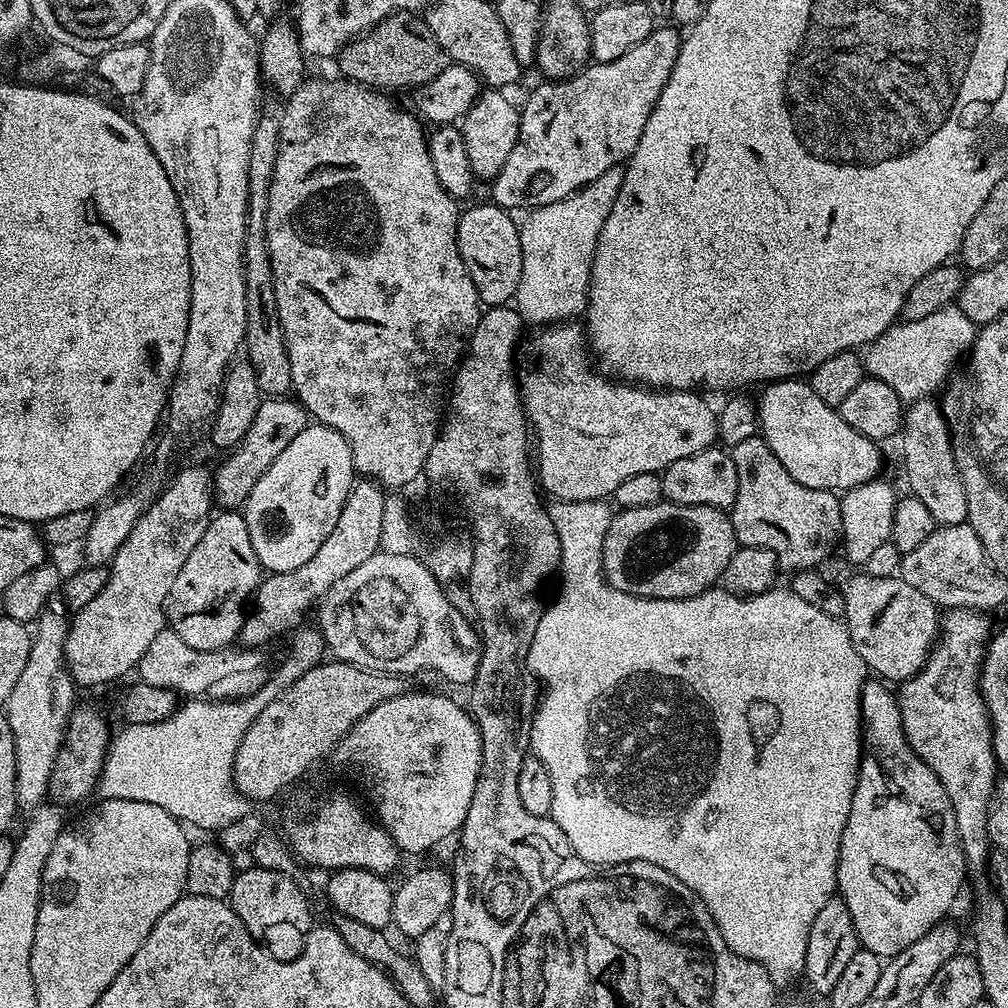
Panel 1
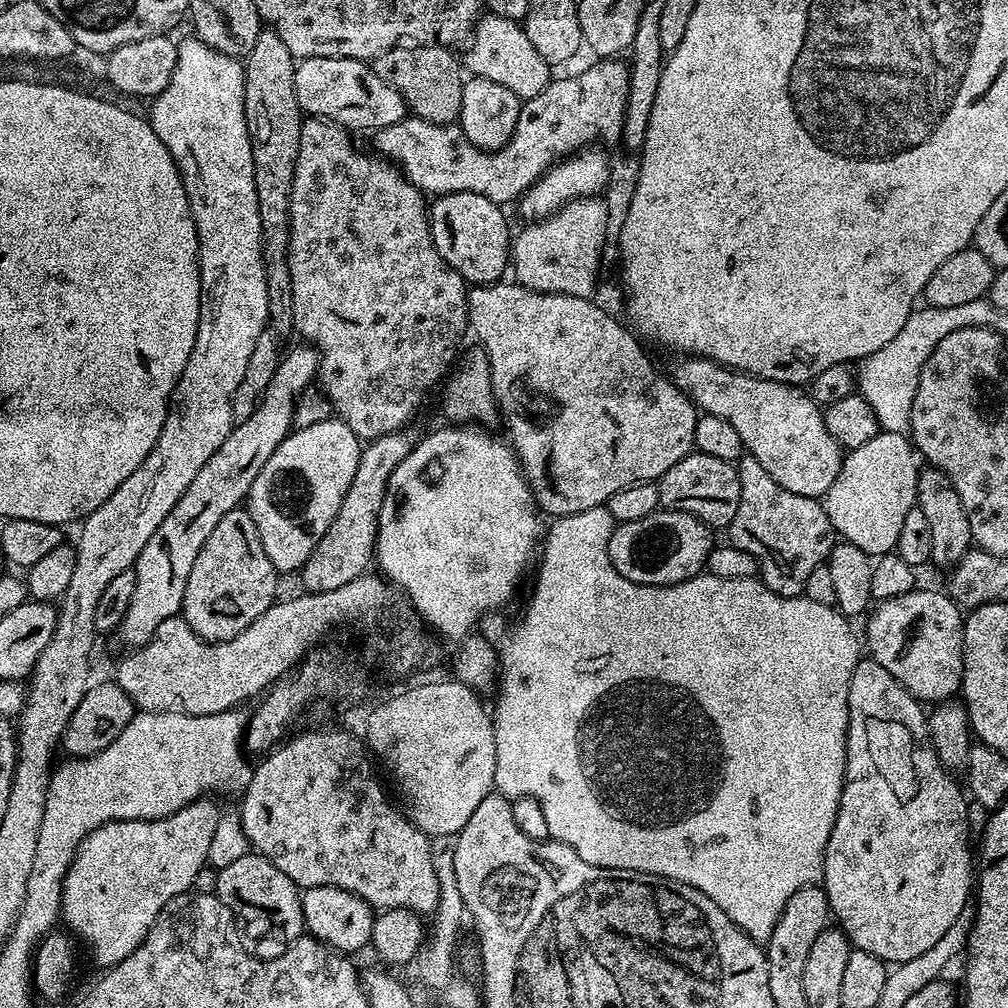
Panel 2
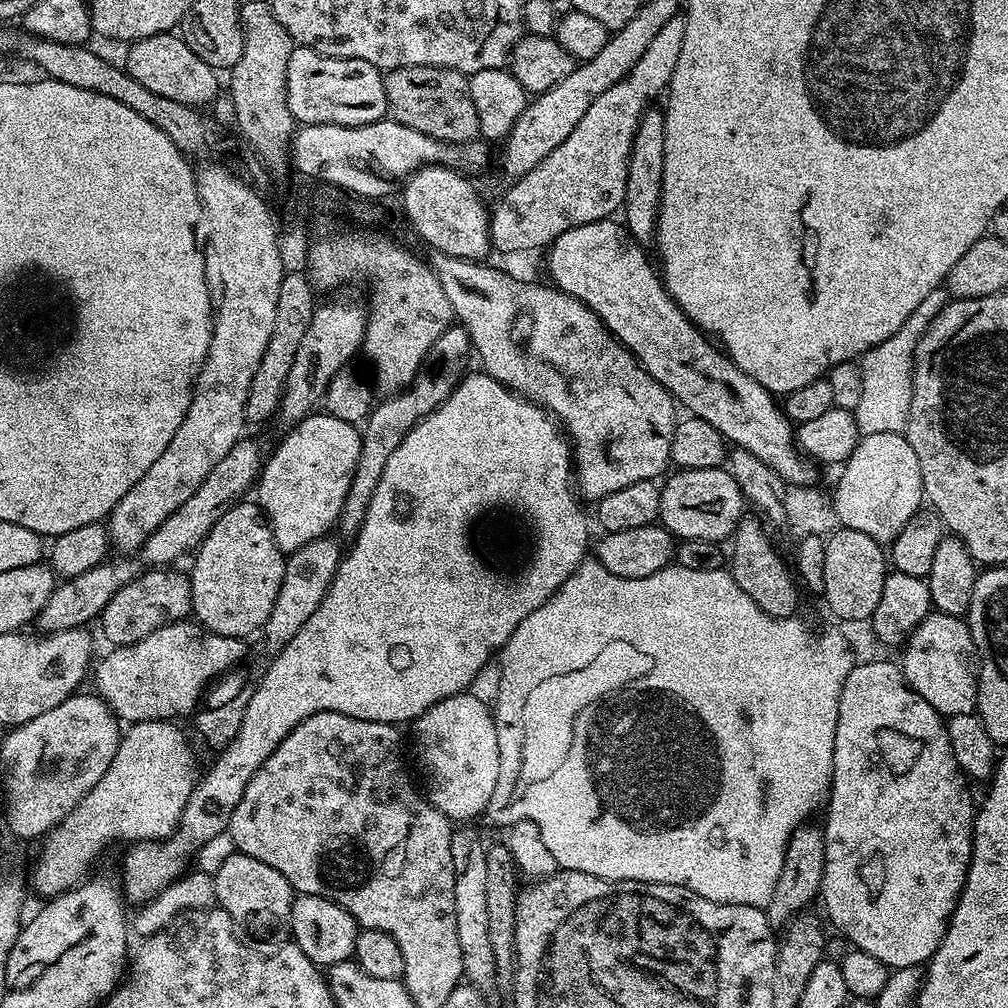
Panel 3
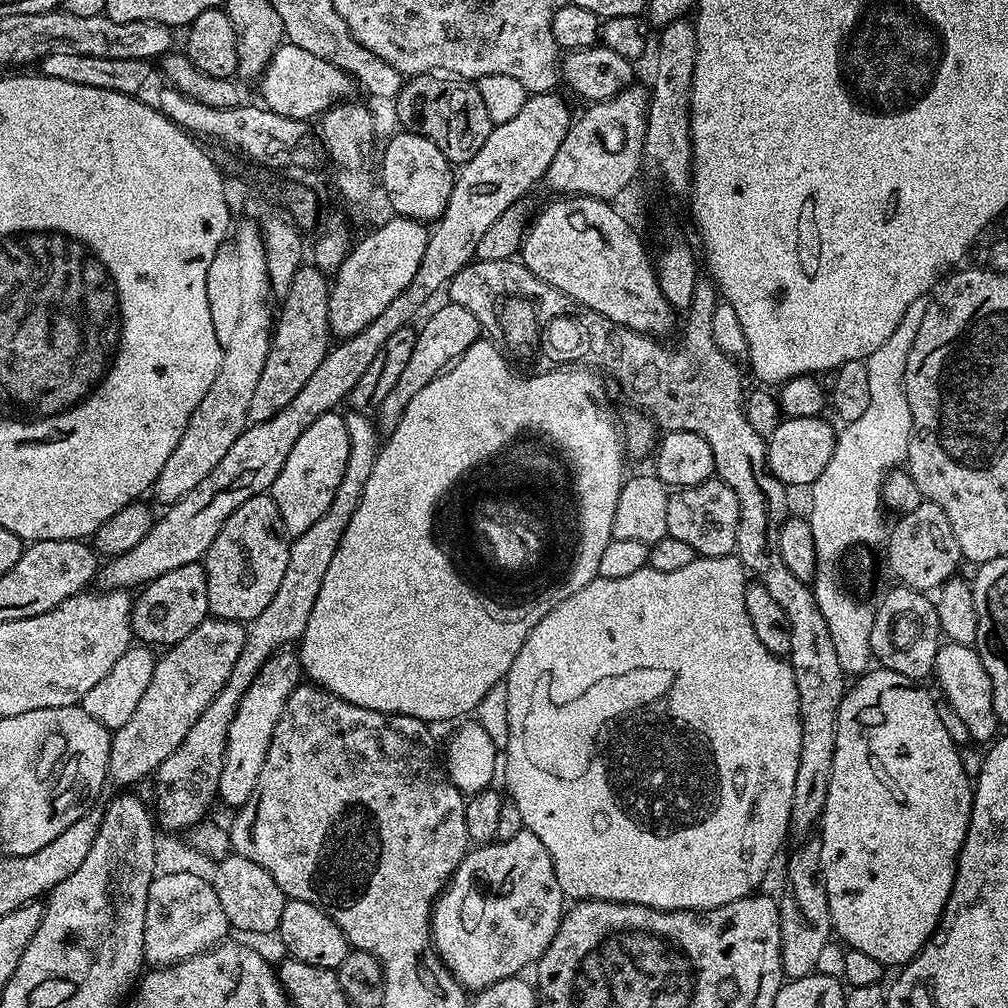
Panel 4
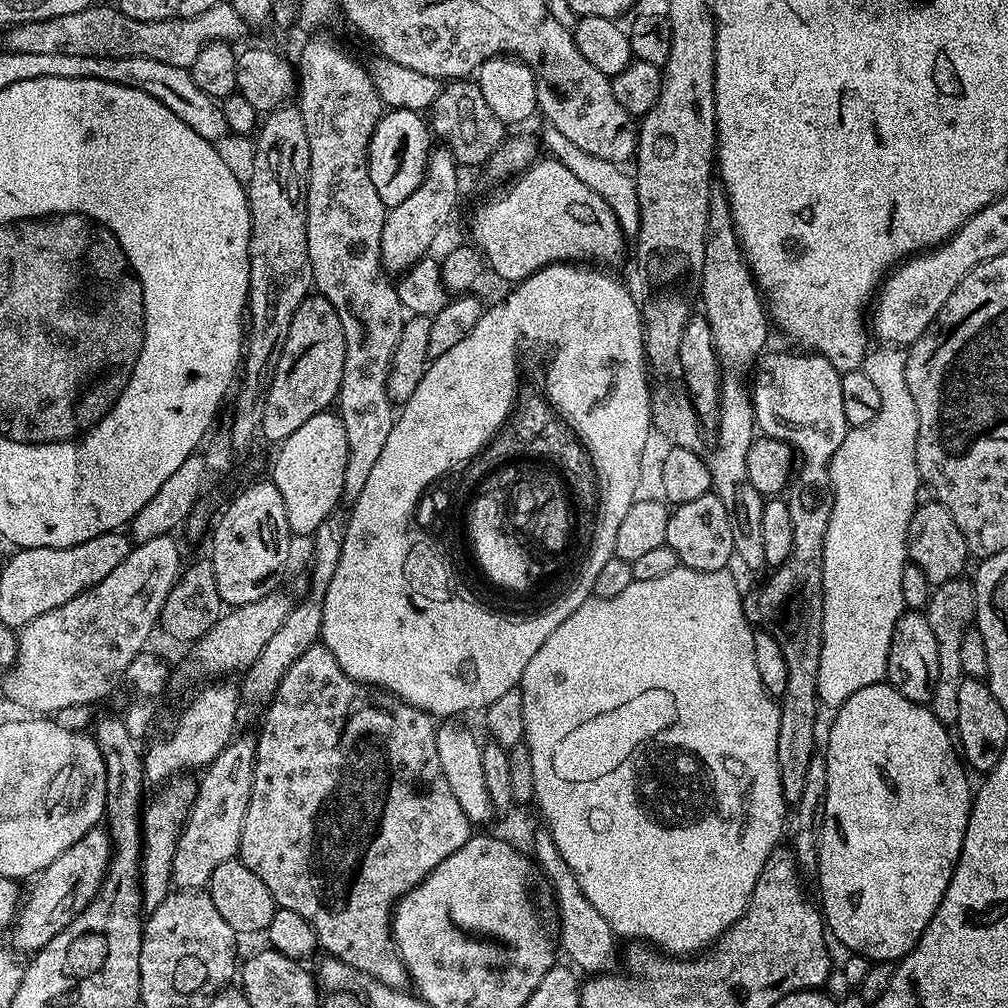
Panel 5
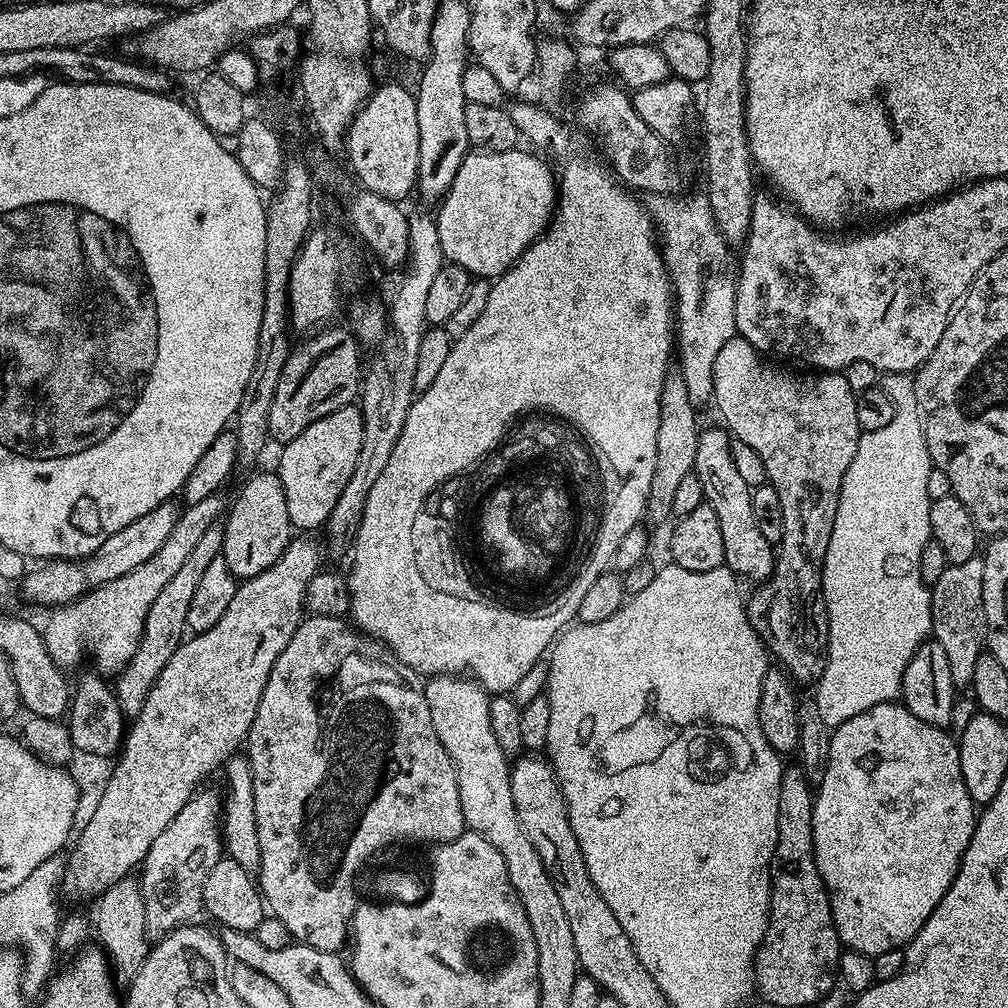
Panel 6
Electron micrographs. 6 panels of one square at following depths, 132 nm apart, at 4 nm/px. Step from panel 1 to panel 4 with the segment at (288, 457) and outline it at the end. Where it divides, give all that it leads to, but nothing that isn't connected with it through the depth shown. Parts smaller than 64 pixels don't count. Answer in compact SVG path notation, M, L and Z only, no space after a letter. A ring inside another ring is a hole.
M336 410L310 422L298 442L294 442L290 458L286 458L270 489L289 537L301 536L318 522L318 518L322 518L322 514L326 514L330 502L334 502L334 490L338 490L338 482L342 482L342 474L346 474L346 458L350 458L350 438L346 434L344 416Z

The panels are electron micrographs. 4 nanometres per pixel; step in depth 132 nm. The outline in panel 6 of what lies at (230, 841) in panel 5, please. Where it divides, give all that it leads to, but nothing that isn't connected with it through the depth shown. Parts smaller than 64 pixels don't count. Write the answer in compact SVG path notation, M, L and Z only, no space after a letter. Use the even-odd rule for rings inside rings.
M197 791L174 814L170 826L154 838L154 846L146 854L142 867L138 872L140 889L142 890L142 902L146 906L146 930L149 937L159 938L165 936L167 932L173 932L193 919L192 915L198 913L204 907L202 898L202 886L206 886L206 874L214 870L214 866L222 859L222 853L225 851L224 841L222 839L222 796L216 792Z

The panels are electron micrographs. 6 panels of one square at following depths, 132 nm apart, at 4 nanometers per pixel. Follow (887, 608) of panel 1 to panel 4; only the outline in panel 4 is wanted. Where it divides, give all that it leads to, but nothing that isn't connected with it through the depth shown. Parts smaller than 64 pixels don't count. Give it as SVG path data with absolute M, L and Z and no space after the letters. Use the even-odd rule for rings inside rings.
M951 642L941 643L940 649L936 651L936 667L934 669L934 680L940 683L944 691L947 707L962 718L969 737L975 740L988 740L992 742L997 739L998 721L994 702L992 701L992 683L982 666L979 654L971 644L954 644Z

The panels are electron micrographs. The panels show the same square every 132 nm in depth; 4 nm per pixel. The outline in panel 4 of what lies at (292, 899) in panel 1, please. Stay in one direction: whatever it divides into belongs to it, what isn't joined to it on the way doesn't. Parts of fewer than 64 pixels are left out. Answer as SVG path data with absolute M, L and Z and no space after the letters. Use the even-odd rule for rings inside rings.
M228 854L217 866L217 874L211 882L212 889L218 894L218 902L222 902L222 910L226 914L229 925L240 932L272 932L280 927L282 910L286 903L284 892L270 878L268 871L258 862L250 858L242 858Z

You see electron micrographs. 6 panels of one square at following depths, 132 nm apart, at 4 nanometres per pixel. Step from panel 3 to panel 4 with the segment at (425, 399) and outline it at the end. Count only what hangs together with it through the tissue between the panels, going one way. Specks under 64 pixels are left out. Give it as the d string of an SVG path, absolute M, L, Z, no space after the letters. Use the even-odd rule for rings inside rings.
M444 302L441 308L436 308L428 316L428 321L424 325L419 325L414 342L414 354L410 354L410 362L406 362L406 370L402 370L398 382L394 382L394 388L390 394L386 394L374 420L381 433L387 434L395 430L410 398L422 390L435 376L440 375L445 368L460 359L463 352L470 346L474 346L476 340L481 339L482 325L478 318L474 316L465 306Z

